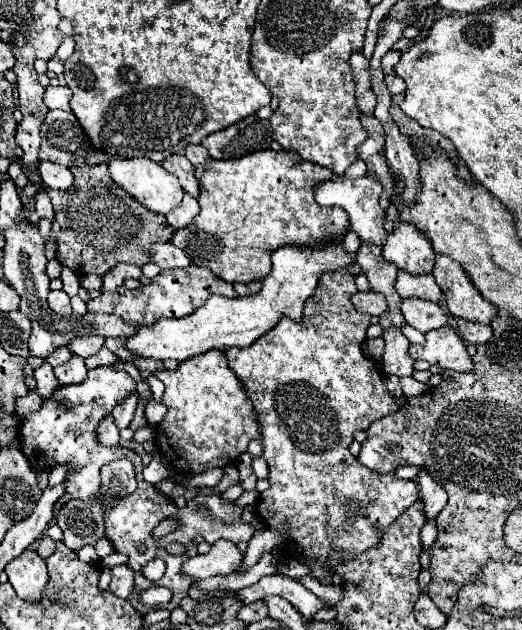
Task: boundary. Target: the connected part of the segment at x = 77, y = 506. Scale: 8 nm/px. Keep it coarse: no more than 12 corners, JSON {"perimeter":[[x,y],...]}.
{"perimeter":[[92,501],[62,503],[64,545],[80,551],[104,537],[104,511]]}

